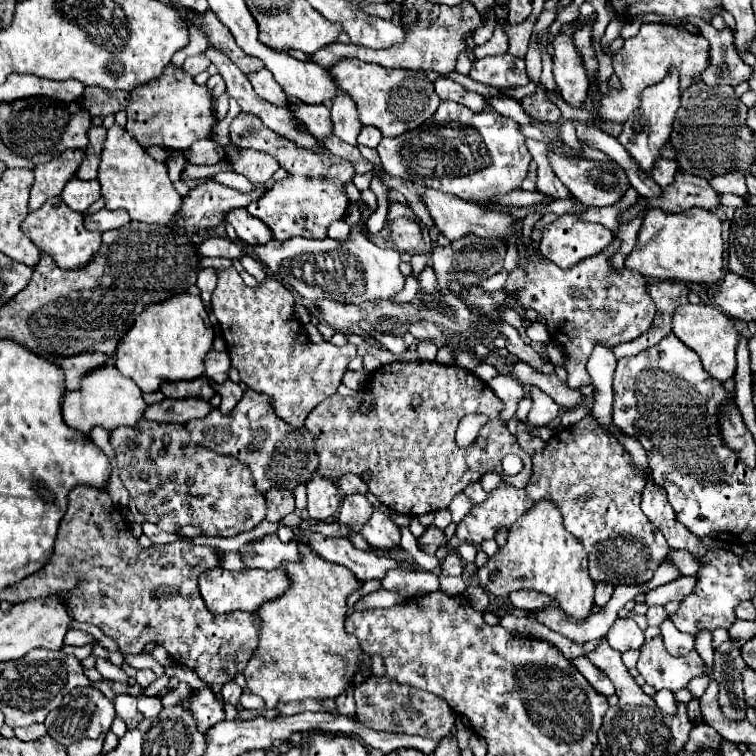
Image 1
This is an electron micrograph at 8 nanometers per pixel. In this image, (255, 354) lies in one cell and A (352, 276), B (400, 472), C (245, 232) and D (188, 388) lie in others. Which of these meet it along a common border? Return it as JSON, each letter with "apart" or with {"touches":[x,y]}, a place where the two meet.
{"A":{"touches":[280,280]},"B":{"touches":[316,406]},"C":"apart","D":"apart"}

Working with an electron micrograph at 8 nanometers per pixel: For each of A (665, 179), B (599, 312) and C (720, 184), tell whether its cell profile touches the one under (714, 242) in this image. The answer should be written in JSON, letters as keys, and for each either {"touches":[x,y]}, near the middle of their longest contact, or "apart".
{"A":"apart","B":{"touches":[637,272]},"C":"apart"}

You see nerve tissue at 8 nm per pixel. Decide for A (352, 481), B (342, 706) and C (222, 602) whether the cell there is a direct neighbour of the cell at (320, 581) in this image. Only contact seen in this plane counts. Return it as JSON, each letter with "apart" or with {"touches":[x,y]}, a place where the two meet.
{"A":"apart","B":{"touches":[342,692]},"C":{"touches":[282,594]}}

